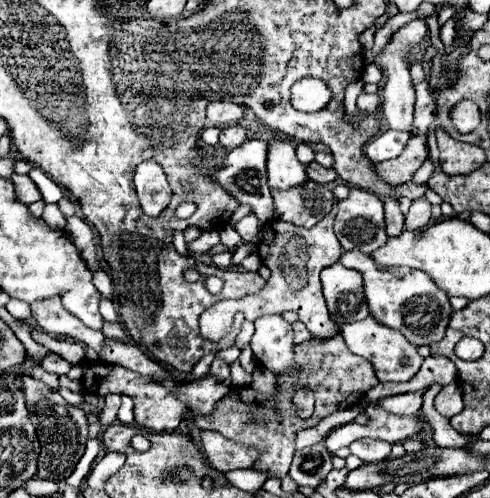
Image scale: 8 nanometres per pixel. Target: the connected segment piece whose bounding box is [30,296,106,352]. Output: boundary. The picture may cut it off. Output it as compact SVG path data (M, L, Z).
M54 296L50 300L34 302L30 308L32 308L32 316L38 322L38 326L42 330L46 330L48 334L58 334L58 336L74 338L76 342L82 342L84 346L94 348L96 352L100 352L104 348L106 336L102 332L98 332L98 330L88 328L76 316L66 312L62 308L58 296Z

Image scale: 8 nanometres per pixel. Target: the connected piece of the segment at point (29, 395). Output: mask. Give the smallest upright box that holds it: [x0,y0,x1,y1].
[24,376,88,480]

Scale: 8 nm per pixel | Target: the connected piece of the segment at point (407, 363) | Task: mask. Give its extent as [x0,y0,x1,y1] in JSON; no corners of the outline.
[340,316,422,382]

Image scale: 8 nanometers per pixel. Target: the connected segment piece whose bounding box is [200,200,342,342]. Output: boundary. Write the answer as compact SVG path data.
M334 200L332 212L310 230L288 224L288 222L280 222L280 220L272 220L270 224L266 224L262 232L262 240L258 244L258 254L272 272L270 280L260 292L256 292L254 296L236 300L236 304L228 304L228 300L224 300L224 302L218 302L216 306L210 306L200 316L200 334L204 334L206 340L220 342L220 338L224 338L228 330L232 328L232 318L236 312L244 312L246 320L254 322L256 318L264 314L284 314L286 310L292 310L300 316L300 320L306 324L306 328L312 332L314 338L322 340L322 338L334 336L338 332L338 326L330 320L330 314L322 296L320 272L322 268L338 262L342 256L340 242L332 230L336 206L338 206L338 200Z

